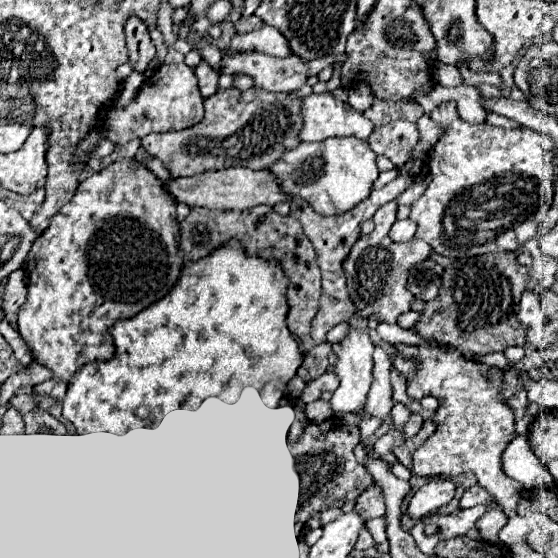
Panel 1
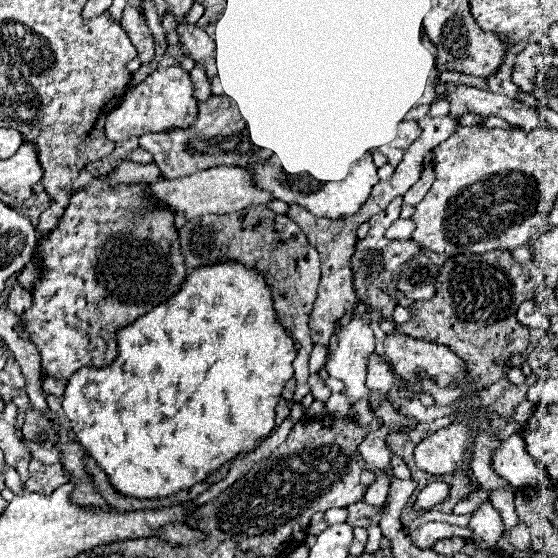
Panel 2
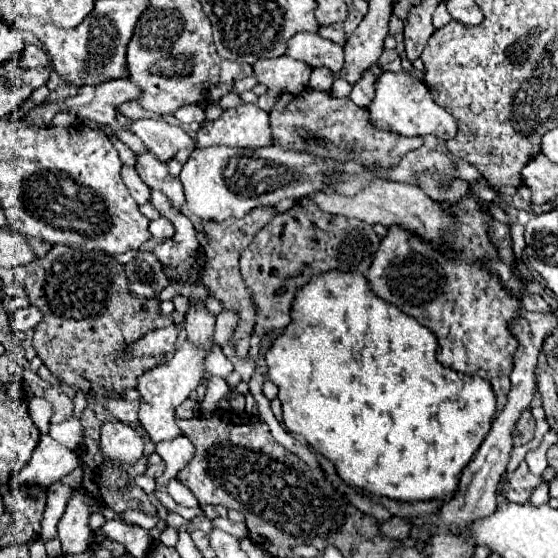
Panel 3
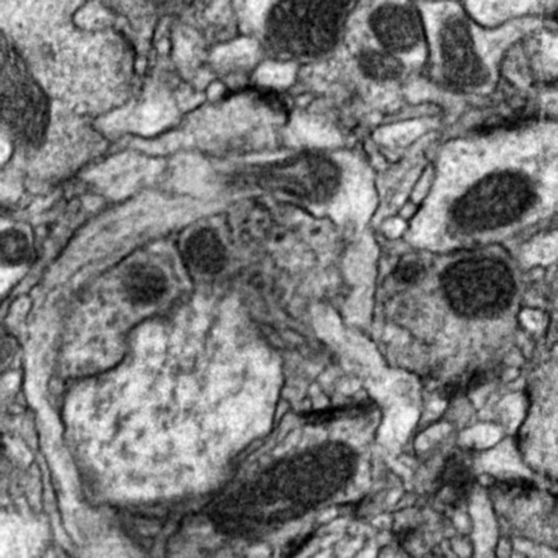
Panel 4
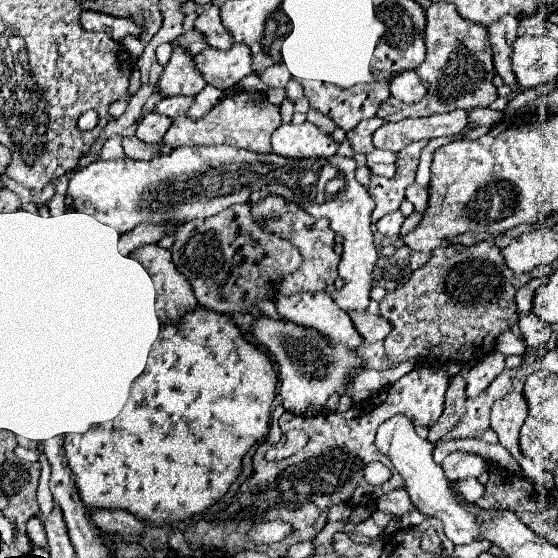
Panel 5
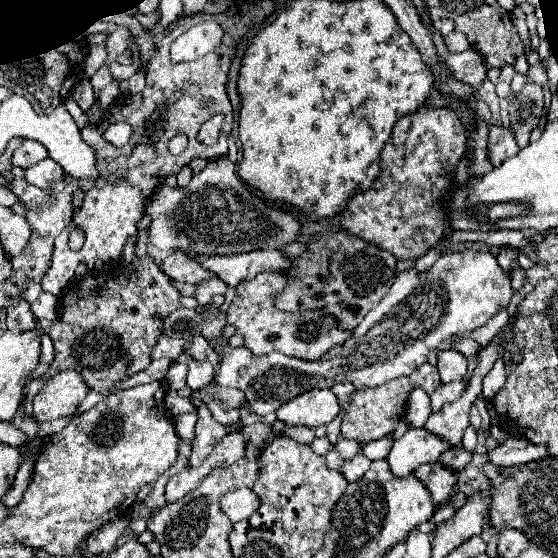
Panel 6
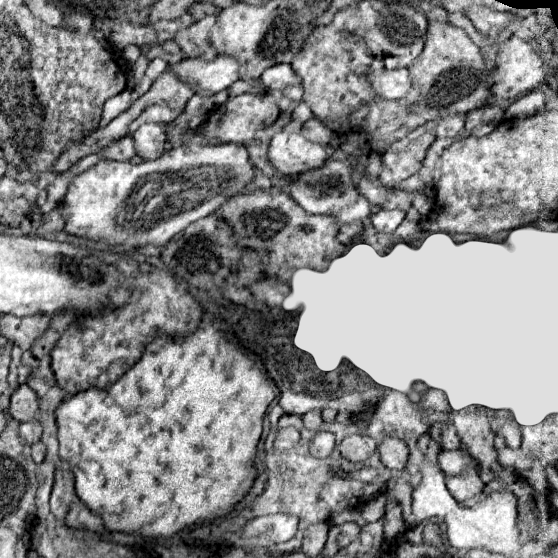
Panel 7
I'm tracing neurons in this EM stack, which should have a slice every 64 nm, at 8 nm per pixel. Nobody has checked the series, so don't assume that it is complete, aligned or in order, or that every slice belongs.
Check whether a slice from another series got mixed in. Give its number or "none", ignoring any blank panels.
none

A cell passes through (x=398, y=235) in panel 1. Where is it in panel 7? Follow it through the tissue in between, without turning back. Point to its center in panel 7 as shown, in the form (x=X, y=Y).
(x=384, y=221)

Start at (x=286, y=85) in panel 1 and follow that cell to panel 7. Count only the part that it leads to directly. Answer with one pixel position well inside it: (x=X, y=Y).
(x=278, y=78)

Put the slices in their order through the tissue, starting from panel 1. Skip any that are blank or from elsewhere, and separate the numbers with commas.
1, 2, 3, 4, 5, 6, 7

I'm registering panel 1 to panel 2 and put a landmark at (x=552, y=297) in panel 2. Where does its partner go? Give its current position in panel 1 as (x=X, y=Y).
(x=552, y=297)

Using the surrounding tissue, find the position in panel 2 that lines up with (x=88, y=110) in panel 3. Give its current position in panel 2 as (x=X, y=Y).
(x=469, y=110)

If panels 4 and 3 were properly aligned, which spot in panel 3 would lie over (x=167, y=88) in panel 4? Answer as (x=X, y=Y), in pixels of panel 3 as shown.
(x=390, y=88)

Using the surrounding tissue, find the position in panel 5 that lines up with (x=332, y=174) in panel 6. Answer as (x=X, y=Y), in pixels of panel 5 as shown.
(x=191, y=357)

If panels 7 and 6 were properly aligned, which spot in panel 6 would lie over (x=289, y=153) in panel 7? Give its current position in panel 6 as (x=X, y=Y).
(x=316, y=400)

